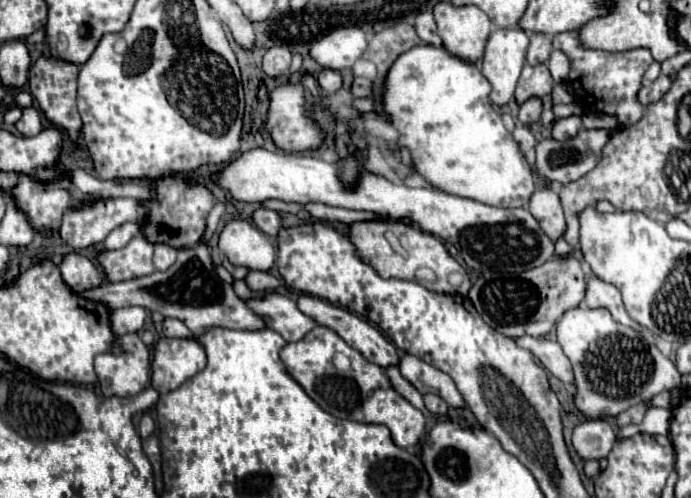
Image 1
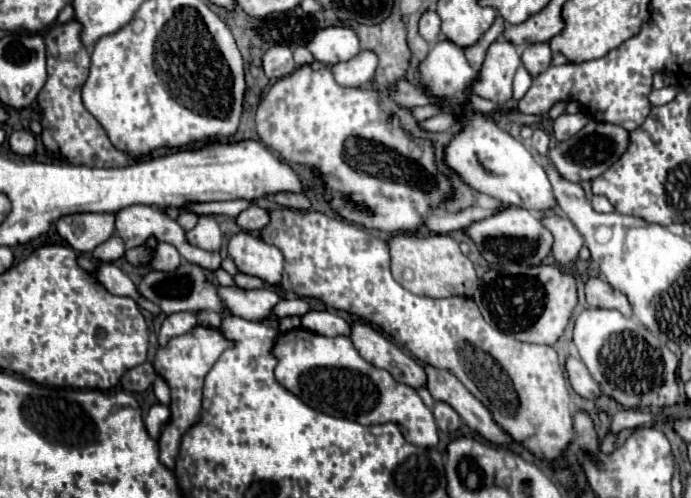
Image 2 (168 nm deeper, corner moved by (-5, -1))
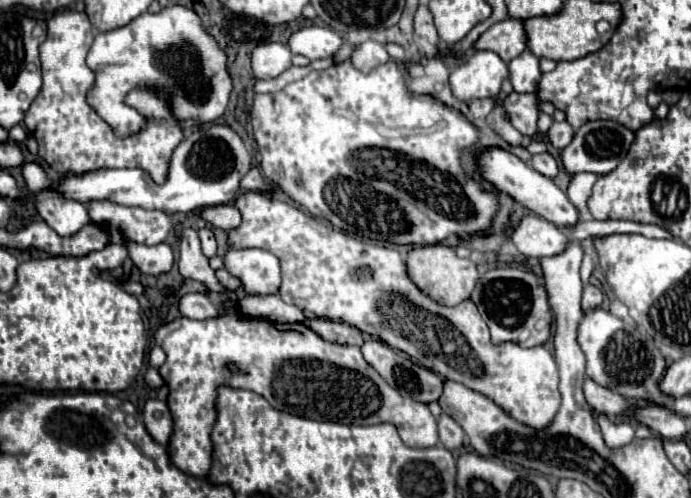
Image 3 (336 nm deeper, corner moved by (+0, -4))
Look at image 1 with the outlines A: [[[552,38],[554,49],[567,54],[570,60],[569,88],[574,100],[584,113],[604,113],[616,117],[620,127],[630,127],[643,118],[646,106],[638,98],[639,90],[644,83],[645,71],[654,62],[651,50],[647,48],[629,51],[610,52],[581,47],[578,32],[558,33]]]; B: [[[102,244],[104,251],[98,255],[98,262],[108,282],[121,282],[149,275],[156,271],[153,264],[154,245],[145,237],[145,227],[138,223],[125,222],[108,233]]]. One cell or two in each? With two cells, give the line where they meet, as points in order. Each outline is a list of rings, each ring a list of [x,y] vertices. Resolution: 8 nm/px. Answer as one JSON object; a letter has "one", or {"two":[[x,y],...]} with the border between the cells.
{"A":"one","B":{"two":[[141,226],[121,248],[104,250]]}}

